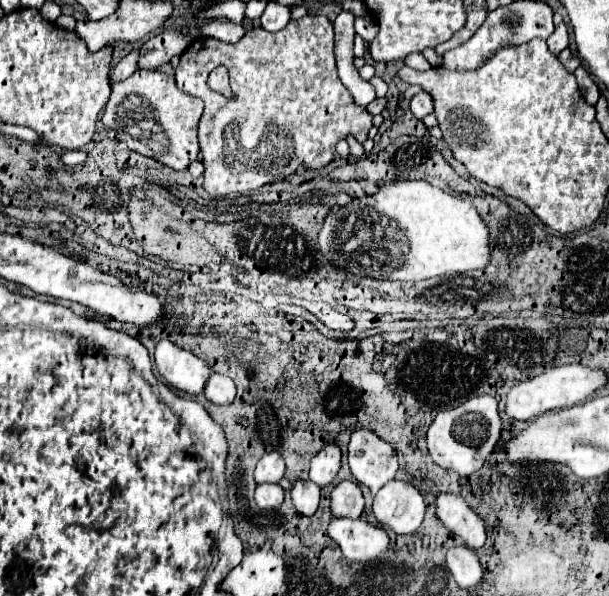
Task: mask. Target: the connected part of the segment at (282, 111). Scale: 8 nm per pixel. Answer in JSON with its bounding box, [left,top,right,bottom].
[176,16,372,198]

